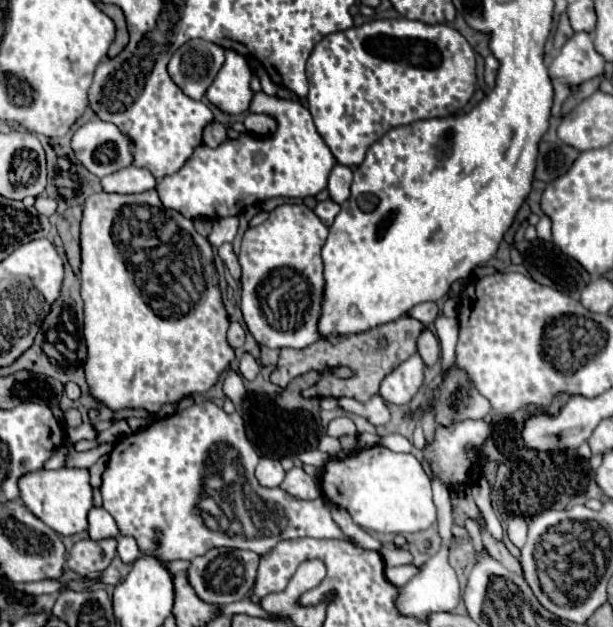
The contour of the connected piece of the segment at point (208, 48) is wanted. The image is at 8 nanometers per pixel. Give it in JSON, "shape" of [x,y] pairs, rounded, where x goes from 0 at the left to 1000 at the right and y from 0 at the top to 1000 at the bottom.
{"shape":[[[310,64],[284,83],[274,102],[274,118],[300,150],[326,159],[362,102],[362,73],[336,64]]]}

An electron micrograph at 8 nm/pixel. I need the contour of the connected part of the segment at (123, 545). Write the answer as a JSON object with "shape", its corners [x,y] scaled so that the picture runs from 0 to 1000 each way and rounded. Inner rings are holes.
{"shape":[[[199,855],[192,861],[192,887],[199,890],[202,900],[215,900],[225,890],[225,884],[228,884],[228,877],[225,877],[225,868],[219,858]]]}

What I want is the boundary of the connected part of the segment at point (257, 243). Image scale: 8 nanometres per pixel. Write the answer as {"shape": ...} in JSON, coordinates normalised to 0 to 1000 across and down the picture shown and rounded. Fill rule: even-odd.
{"shape":[[[460,325],[444,335],[444,348],[418,364],[401,367],[388,405],[395,427],[392,491],[401,520],[421,549],[437,555],[502,555],[525,539],[519,530],[519,510],[529,482],[529,418],[522,399],[532,380],[535,364],[496,325]]]}

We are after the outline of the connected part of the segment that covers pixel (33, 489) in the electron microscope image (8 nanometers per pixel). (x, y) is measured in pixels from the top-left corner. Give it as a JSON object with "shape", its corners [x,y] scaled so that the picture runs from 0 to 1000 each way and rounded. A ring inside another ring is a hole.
{"shape":[[[98,746],[98,750],[62,750],[42,756],[29,769],[36,801],[59,820],[72,836],[101,855],[127,852],[144,842],[144,813],[150,810],[150,775],[144,750]]]}

